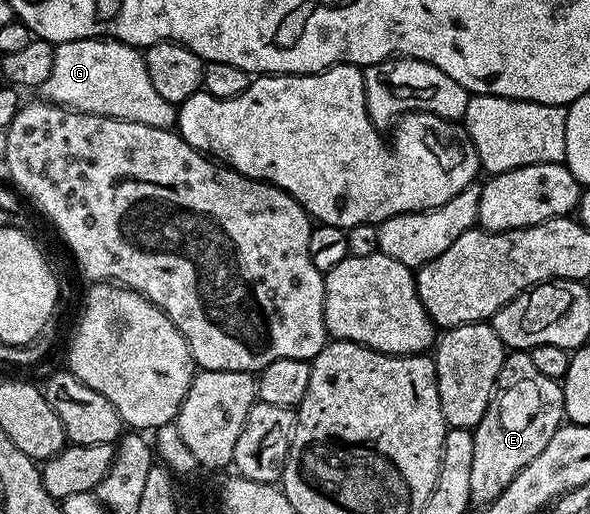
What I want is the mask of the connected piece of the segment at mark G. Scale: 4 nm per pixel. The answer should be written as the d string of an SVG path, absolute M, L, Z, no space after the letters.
M89 37L79 41L59 41L54 45L54 62L52 75L40 86L40 93L45 100L64 105L67 109L78 109L81 113L95 113L105 117L115 117L125 121L144 123L148 127L169 129L176 121L175 102L164 99L152 87L152 79L148 79L146 58L135 46L126 45L123 41L111 41L100 37Z

